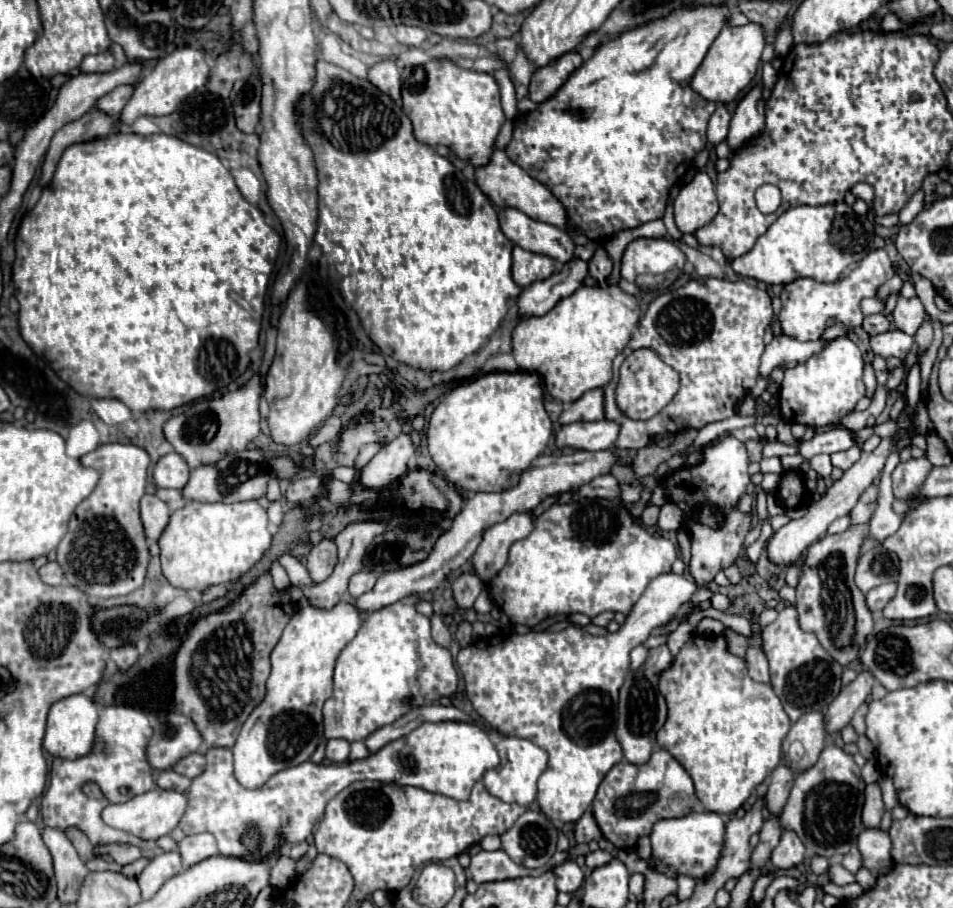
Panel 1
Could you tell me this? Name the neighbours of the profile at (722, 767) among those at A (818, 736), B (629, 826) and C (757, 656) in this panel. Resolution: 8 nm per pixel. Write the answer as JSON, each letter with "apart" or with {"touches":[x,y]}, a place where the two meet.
{"A":{"touches":[784,739]},"B":{"touches":[682,768]},"C":{"touches":[750,676]}}

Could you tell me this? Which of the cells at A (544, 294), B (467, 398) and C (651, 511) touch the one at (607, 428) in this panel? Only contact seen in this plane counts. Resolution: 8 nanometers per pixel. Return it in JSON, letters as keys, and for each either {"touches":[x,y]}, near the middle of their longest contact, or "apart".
{"A":"apart","B":{"touches":[553,433]},"C":"apart"}

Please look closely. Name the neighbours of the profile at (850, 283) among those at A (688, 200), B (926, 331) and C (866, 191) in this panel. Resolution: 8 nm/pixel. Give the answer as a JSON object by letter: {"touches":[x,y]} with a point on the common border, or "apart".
{"A":"apart","B":"apart","C":"apart"}

